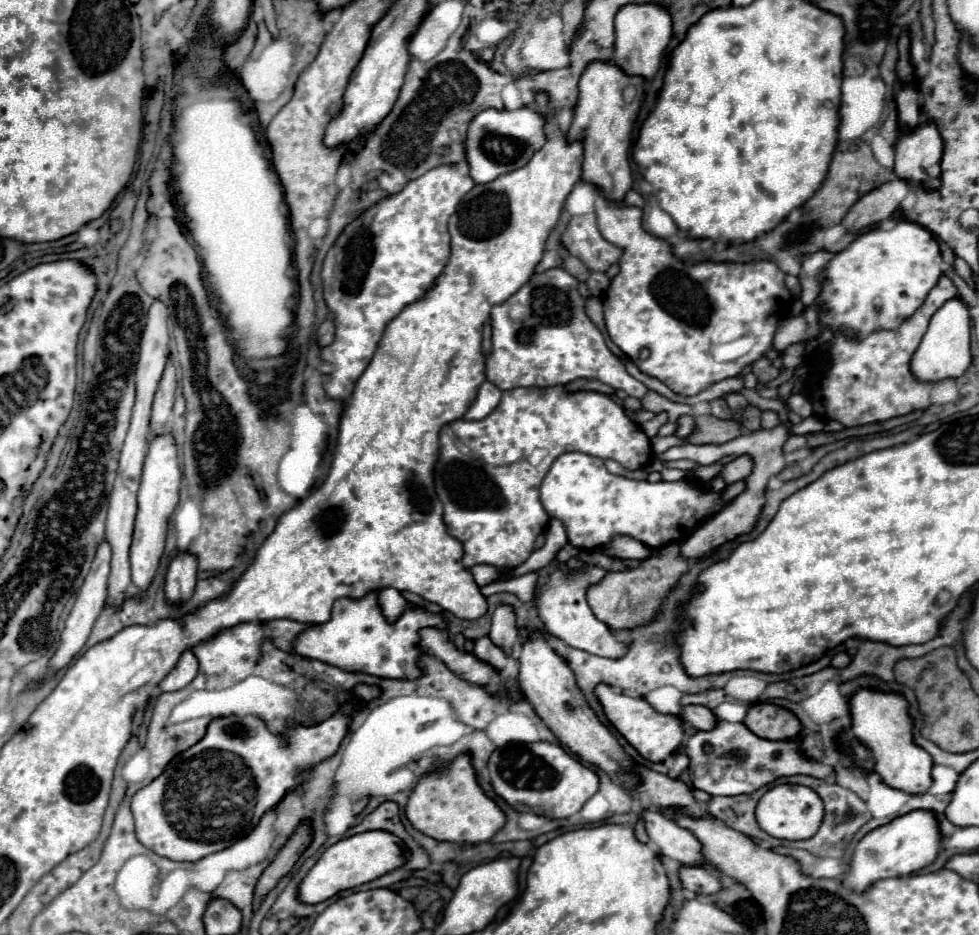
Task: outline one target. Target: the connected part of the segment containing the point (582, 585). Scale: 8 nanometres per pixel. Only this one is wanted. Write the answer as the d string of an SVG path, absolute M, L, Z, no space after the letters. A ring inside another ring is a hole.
M562 564L554 572L550 572L548 580L538 588L536 610L538 610L540 620L544 622L546 632L564 640L568 646L580 648L580 650L596 654L596 656L620 658L620 654L624 654L624 642L616 640L616 636L608 630L608 626L592 614L592 610L586 602L588 588L598 584L604 576L606 576L606 570L600 566L582 564L580 568L570 570L570 568L566 568L566 564Z

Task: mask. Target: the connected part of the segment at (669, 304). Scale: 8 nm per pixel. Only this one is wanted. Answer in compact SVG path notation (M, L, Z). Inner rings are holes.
M594 188L594 194L600 234L608 242L624 246L618 262L620 272L604 294L606 328L614 344L642 372L662 380L678 394L694 396L718 380L738 376L744 366L762 356L782 356L782 352L774 350L772 340L780 310L786 308L790 294L784 284L786 274L774 262L682 264L674 258L666 240L642 230L640 208L612 202L598 188ZM746 326L754 334L752 350L734 362L716 362L710 346L742 336ZM642 348L650 348L646 360L640 360Z

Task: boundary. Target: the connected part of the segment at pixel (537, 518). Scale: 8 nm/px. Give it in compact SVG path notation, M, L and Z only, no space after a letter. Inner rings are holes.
M552 386L552 388L512 388L512 390L506 390L502 392L502 400L500 404L482 420L478 422L468 422L468 420L456 420L452 424L446 424L442 430L440 430L440 450L438 450L438 462L434 466L434 490L438 494L438 500L442 502L444 506L444 522L446 522L446 528L448 528L448 534L454 536L456 540L462 542L464 546L464 556L462 556L462 564L466 568L470 566L476 566L476 564L490 564L490 566L496 566L498 570L510 570L510 568L516 568L518 564L522 564L524 560L528 560L528 556L532 554L534 550L534 540L540 532L544 532L546 528L546 522L548 522L548 514L546 510L542 508L540 504L540 484L542 484L542 478L546 476L548 472L548 466L564 452L584 452L584 454L596 454L598 458L612 458L616 460L618 464L622 464L622 468L626 470L638 470L638 468L644 468L650 458L652 458L652 448L650 448L650 438L638 428L638 424L634 424L624 408L620 404L616 404L612 398L608 398L606 394L600 394L600 392L574 392L574 394L568 394L562 386Z

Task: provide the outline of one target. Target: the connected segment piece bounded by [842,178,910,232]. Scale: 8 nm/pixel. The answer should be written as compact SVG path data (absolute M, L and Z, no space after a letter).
M902 178L888 180L886 184L880 184L878 188L864 194L844 216L844 224L850 232L862 230L864 226L888 220L898 208L900 202L906 198L910 190L910 182Z

